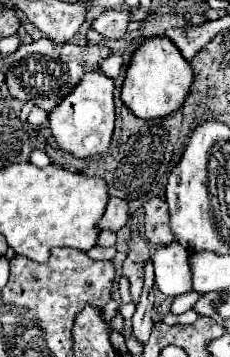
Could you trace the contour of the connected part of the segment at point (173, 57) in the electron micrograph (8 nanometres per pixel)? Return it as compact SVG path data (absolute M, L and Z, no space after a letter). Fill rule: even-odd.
M152 37L142 43L142 47L134 53L132 63L126 71L126 81L122 87L122 103L140 119L156 121L164 119L186 103L190 89L194 83L194 69L190 63L180 55L176 45L170 39Z

